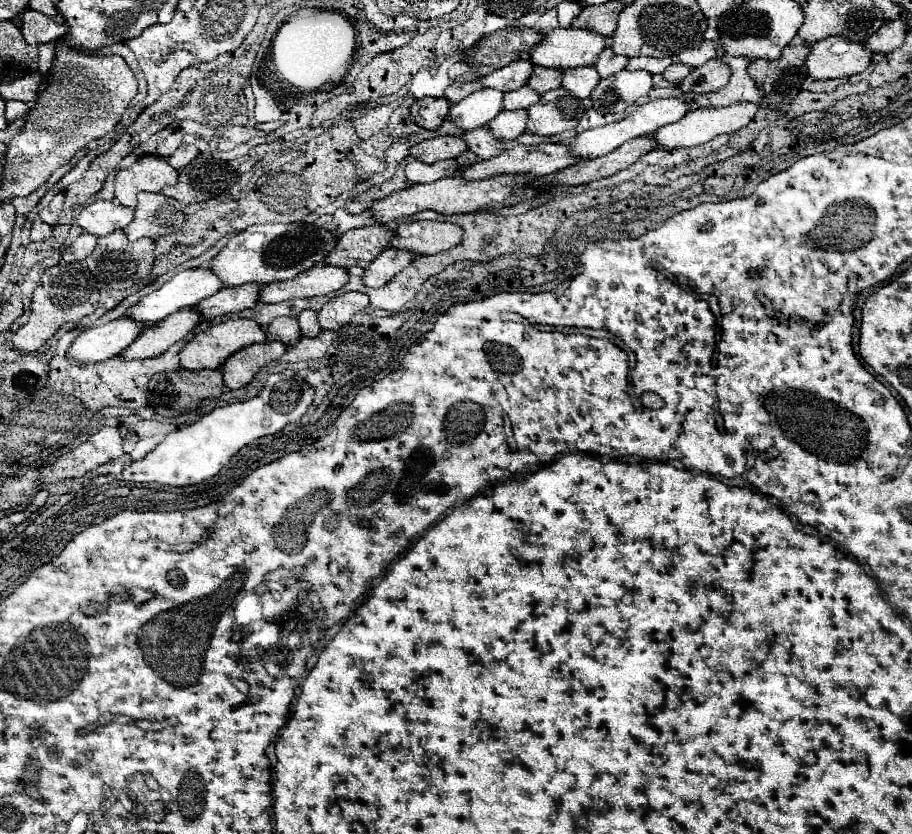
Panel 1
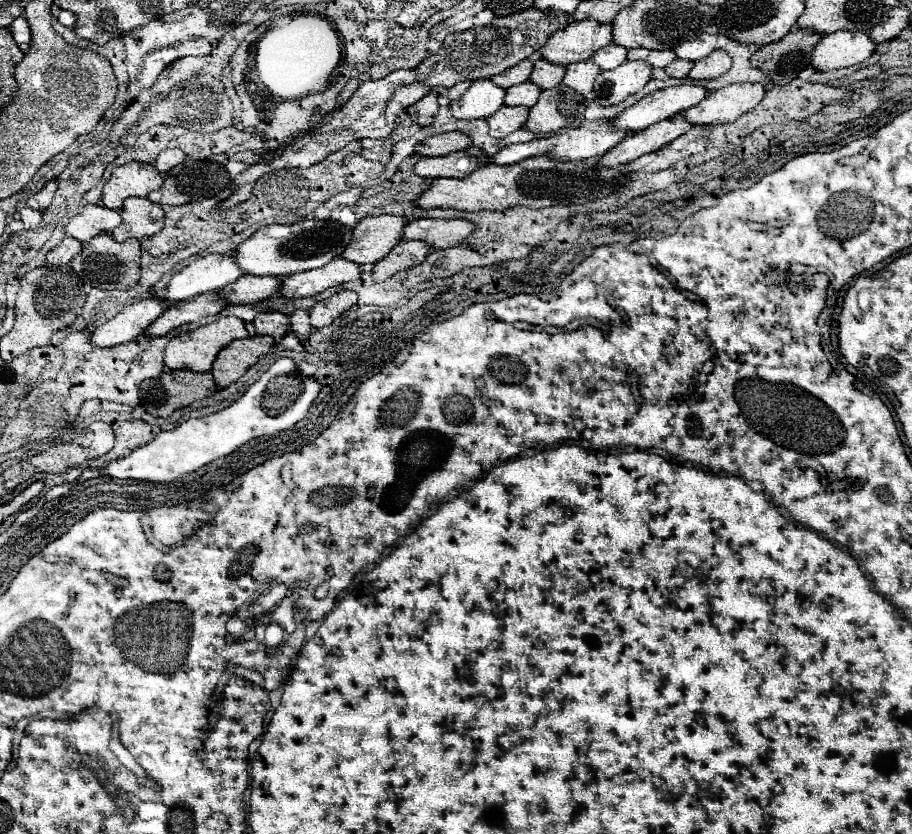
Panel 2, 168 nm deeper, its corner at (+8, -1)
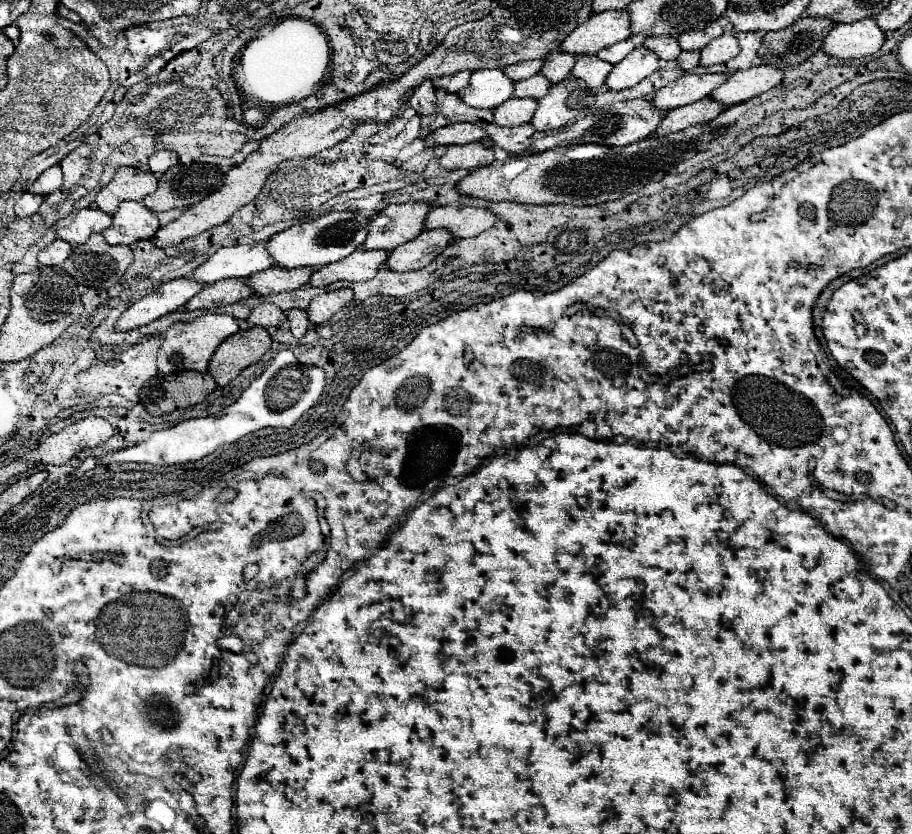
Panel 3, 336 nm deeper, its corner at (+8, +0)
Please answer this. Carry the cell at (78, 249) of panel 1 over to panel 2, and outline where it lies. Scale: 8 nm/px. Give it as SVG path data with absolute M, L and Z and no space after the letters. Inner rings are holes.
M64 238L56 248L52 248L48 254L46 254L46 262L52 264L52 266L60 266L60 264L68 264L78 252L82 250L82 244L74 238Z

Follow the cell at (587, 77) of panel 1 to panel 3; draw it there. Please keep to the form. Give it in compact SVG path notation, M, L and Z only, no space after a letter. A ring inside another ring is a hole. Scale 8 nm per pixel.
M582 55L582 57L576 59L572 75L576 79L582 79L592 91L596 91L596 89L600 89L604 85L606 75L608 75L610 69L612 69L612 65L598 59L596 55Z

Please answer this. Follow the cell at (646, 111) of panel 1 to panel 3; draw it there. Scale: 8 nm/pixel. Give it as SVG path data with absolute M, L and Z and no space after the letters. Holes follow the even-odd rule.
M684 75L674 83L662 87L650 95L652 107L660 111L670 111L694 101L708 97L716 87L724 83L726 75Z

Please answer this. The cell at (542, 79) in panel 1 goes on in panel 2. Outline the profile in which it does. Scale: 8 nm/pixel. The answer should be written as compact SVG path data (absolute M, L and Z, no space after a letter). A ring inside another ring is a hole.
M540 58L540 60L534 62L534 70L532 70L530 80L532 80L534 84L540 84L542 90L546 90L546 88L556 88L556 86L562 82L564 72L566 72L564 66L552 64L552 62Z

